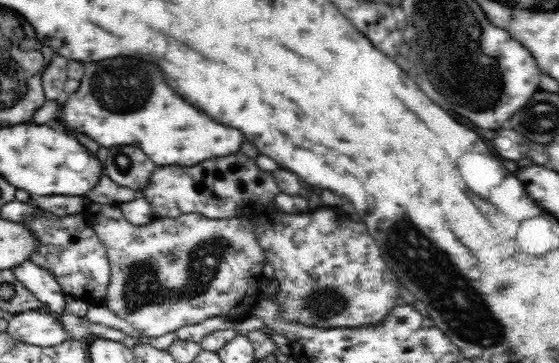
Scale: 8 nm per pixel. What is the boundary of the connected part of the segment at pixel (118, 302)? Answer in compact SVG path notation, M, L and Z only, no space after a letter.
M92 203L84 215L102 243L106 245L110 259L110 285L104 303L114 315L128 321L144 337L160 337L174 333L182 325L194 325L208 317L234 313L238 305L246 307L246 313L254 305L250 301L252 281L262 277L262 267L266 265L264 249L258 243L258 215L250 217L222 217L212 219L200 213L186 213L176 219L156 219L150 225L132 225L124 215L120 205L98 205Z

